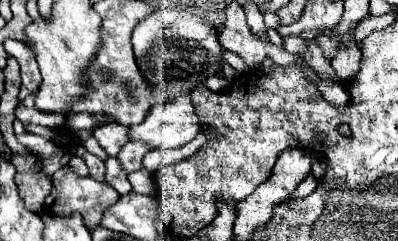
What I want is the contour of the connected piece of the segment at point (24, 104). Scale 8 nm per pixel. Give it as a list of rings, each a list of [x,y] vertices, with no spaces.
[[[30,94],[26,100],[22,100],[16,108],[16,118],[22,120],[24,124],[37,124],[46,127],[56,128],[62,126],[66,122],[66,117],[62,114],[55,113],[55,117],[40,112],[34,108],[34,94]]]

